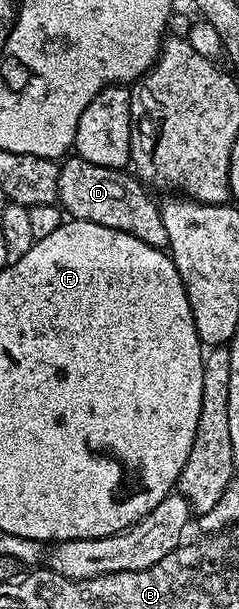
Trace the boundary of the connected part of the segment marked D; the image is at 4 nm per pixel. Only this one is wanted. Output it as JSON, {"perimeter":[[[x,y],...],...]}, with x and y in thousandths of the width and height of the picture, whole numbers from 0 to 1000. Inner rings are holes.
{"perimeter":[[[322,253],[285,255],[247,269],[238,333],[301,361],[351,361],[494,381],[540,381],[623,404],[695,409],[699,386],[669,337],[632,330],[636,317],[561,287],[531,286],[494,276],[356,266],[356,259]]]}

